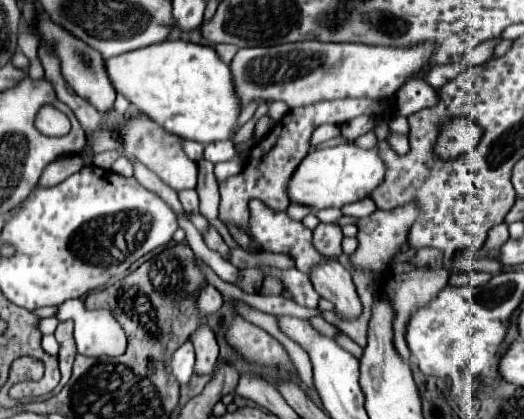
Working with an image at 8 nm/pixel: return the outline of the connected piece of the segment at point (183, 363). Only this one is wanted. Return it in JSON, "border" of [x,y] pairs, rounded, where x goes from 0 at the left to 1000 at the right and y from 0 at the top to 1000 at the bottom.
{"border":[[[357,811],[323,859],[323,888],[334,902],[334,912],[342,916],[342,926],[357,921],[368,902],[368,869],[372,869],[372,840],[365,816]]]}

